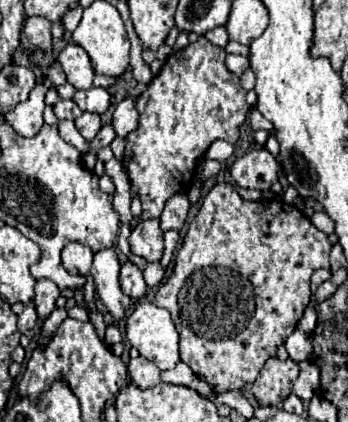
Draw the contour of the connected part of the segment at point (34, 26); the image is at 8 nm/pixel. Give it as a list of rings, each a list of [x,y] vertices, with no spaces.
[[[42,16],[26,18],[22,34],[32,42],[32,46],[40,50],[52,50],[52,22],[48,18]]]

